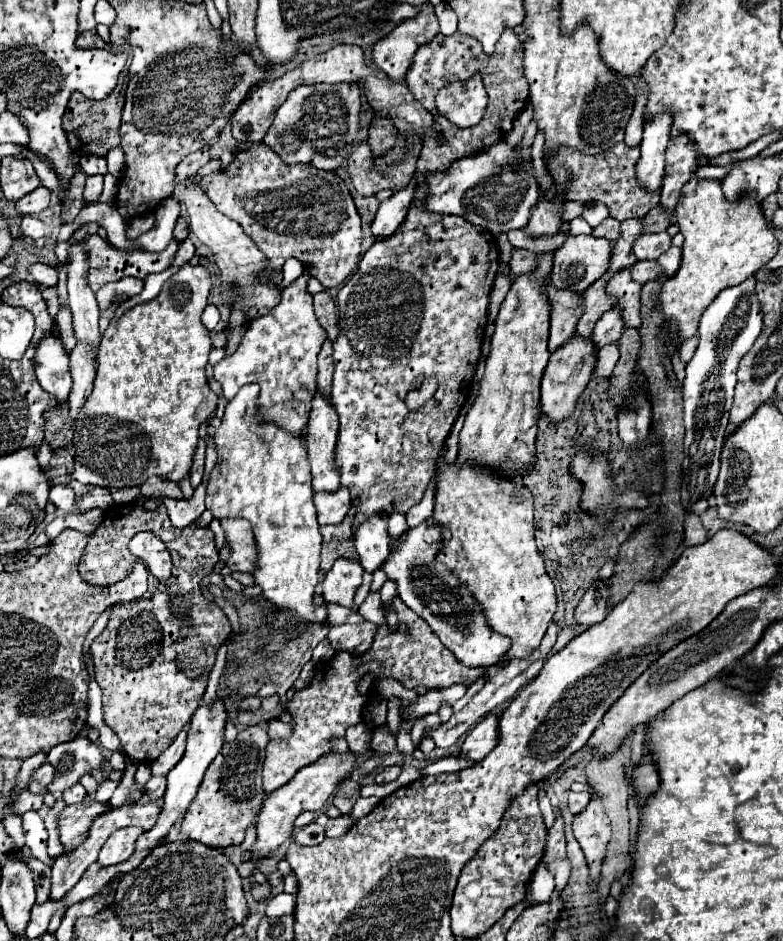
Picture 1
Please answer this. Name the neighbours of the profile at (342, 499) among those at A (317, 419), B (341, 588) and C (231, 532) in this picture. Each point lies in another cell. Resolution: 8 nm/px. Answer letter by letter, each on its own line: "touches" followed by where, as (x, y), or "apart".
A: touches (327, 491)
B: apart
C: apart

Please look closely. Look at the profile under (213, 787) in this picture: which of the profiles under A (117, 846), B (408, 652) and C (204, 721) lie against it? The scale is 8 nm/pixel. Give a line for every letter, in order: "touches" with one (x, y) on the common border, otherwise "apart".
A: apart
B: touches (262, 769)
C: touches (202, 779)

